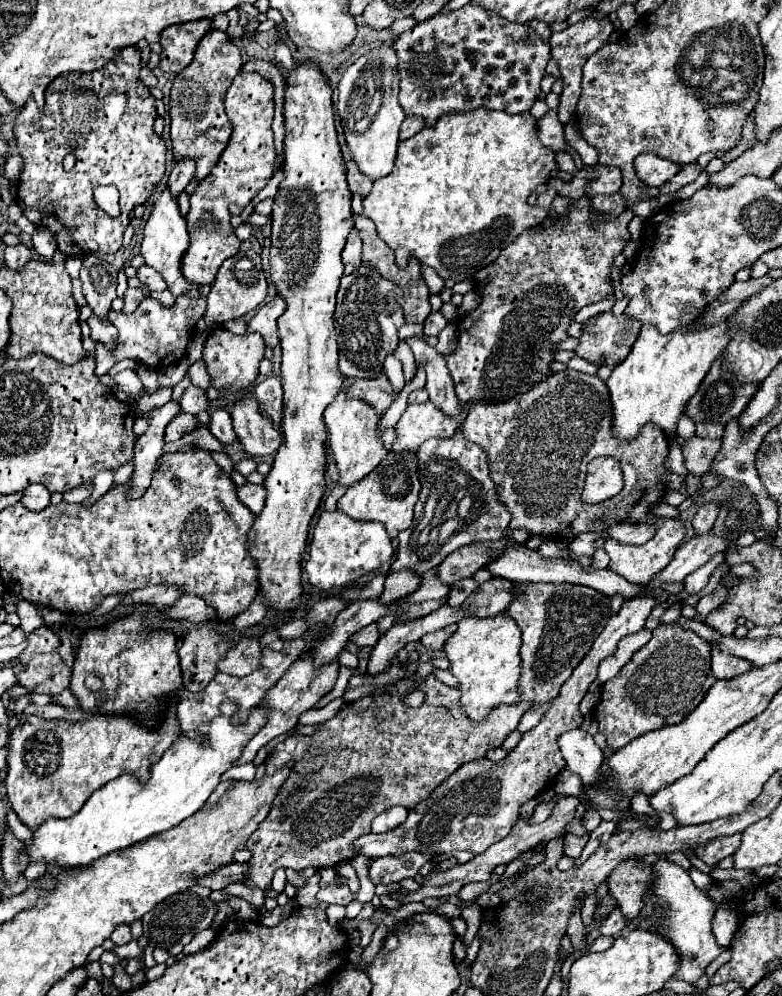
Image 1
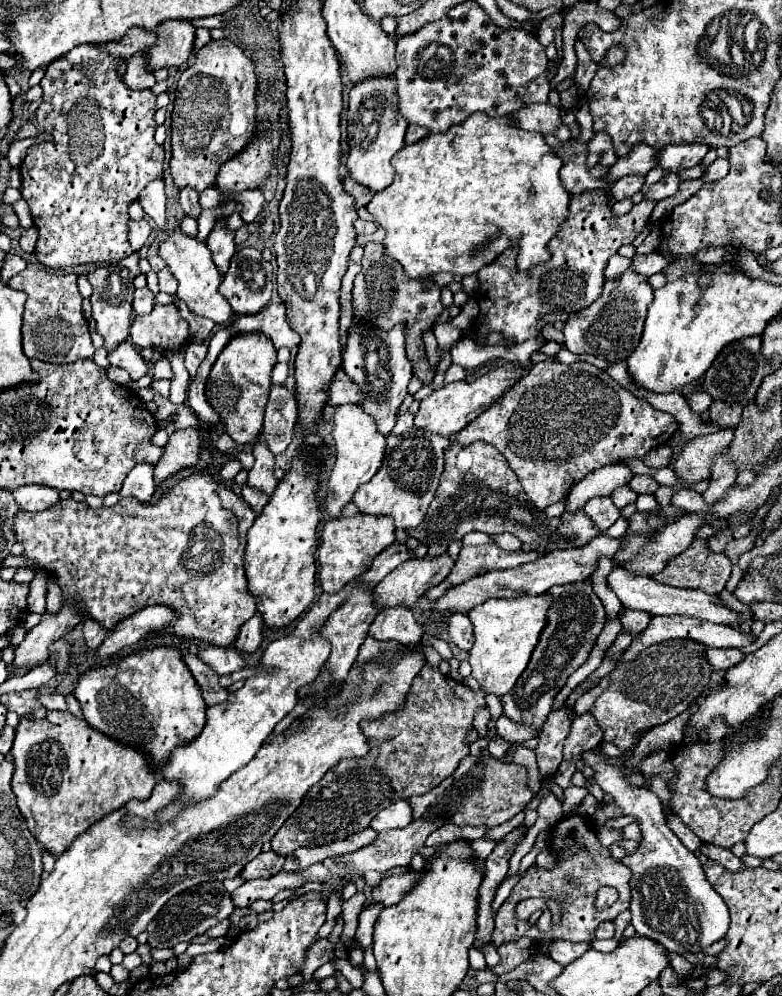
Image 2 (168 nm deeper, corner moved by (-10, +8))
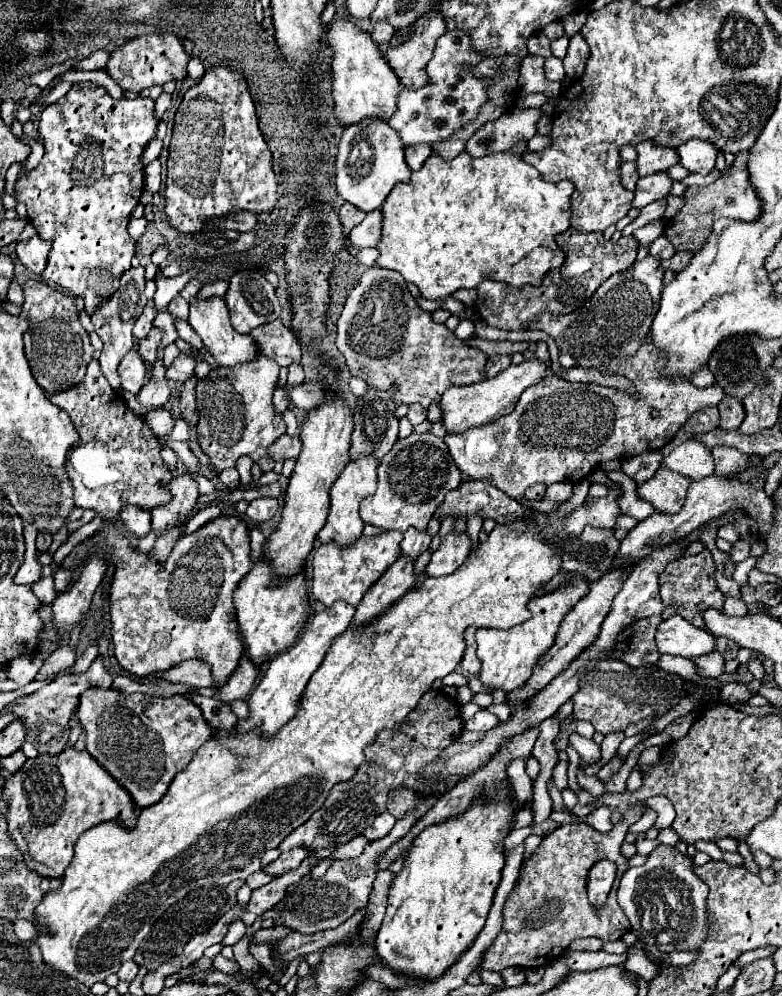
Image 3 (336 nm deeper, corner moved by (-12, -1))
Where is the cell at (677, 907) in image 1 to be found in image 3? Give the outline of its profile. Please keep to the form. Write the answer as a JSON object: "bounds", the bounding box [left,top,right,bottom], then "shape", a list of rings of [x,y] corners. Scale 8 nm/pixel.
{"bounds":[617,846,709,952],"shape":[[[657,846],[645,866],[629,868],[617,892],[619,906],[627,914],[633,932],[639,940],[655,946],[661,952],[673,950],[697,950],[699,944],[709,936],[707,922],[707,884],[693,874],[693,860],[677,852],[673,846]]]}

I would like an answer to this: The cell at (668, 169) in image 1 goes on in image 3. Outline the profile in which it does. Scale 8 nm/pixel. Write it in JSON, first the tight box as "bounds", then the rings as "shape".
{"bounds":[677,140,719,176],"shape":[[[689,140],[687,144],[679,146],[677,152],[679,152],[681,164],[689,172],[697,172],[703,176],[713,170],[717,154],[719,154],[719,150],[715,150],[715,146],[705,140]]]}

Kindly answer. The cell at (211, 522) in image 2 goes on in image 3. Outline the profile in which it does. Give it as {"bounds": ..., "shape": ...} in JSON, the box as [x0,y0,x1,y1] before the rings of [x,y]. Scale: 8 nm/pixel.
{"bounds":[63,516,251,688],"shape":[[[219,516],[199,528],[193,534],[183,534],[177,544],[171,550],[171,556],[165,564],[159,564],[149,558],[149,554],[141,554],[135,548],[129,546],[129,540],[119,536],[117,532],[109,532],[107,538],[101,534],[95,538],[95,542],[83,542],[79,544],[73,554],[69,554],[63,562],[63,568],[75,570],[85,562],[85,558],[97,550],[107,548],[107,544],[113,548],[113,560],[115,560],[115,576],[111,584],[111,638],[115,646],[115,658],[117,662],[131,674],[145,678],[149,674],[169,670],[175,664],[181,664],[185,660],[203,660],[211,666],[211,674],[215,676],[215,686],[221,688],[229,676],[239,666],[239,658],[243,656],[243,642],[239,640],[237,632],[237,620],[235,620],[235,606],[233,606],[233,592],[243,580],[243,576],[251,570],[251,558],[249,558],[249,530],[239,518],[231,516]]]}

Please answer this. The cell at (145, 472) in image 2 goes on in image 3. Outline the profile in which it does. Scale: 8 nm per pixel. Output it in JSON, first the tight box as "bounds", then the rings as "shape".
{"bounds":[119,506,151,538],"shape":[[[123,506],[119,518],[127,526],[127,530],[137,538],[143,538],[151,532],[151,514],[147,510],[141,510],[137,506]]]}

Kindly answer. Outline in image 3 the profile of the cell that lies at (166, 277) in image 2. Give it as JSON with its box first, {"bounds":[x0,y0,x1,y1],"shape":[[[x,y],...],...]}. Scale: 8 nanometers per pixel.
{"bounds":[167,296,189,320],"shape":[[[175,296],[167,310],[171,312],[173,320],[187,320],[187,316],[189,316],[189,304],[181,296]]]}

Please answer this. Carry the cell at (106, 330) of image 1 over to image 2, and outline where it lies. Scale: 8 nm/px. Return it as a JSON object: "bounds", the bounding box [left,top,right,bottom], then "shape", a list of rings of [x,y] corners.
{"bounds":[109,339,147,381],"shape":[[[127,339],[125,343],[119,343],[113,351],[109,351],[109,363],[111,365],[117,365],[121,369],[125,369],[133,381],[141,379],[145,373],[147,373],[147,365],[145,361],[141,359],[137,347],[133,347],[131,339]]]}

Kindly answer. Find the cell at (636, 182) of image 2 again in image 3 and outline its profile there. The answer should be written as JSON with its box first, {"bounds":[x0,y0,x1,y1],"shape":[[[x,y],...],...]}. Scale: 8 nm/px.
{"bounds":[633,172,673,208],"shape":[[[657,172],[645,178],[639,178],[637,182],[637,190],[635,190],[635,200],[633,206],[635,208],[645,208],[647,204],[665,198],[671,190],[673,180],[667,176],[667,172]]]}

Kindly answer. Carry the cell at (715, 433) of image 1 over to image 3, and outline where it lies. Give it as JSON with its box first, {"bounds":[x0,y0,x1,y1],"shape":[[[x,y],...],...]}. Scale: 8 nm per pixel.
{"bounds":[719,396,745,430],"shape":[[[725,396],[719,402],[719,412],[721,412],[719,428],[723,430],[737,430],[745,418],[745,408],[741,400],[735,400],[733,396]]]}

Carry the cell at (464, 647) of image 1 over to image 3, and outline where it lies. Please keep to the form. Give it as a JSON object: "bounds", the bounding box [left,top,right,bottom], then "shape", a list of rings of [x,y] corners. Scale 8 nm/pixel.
{"bounds":[477,572,589,692],"shape":[[[569,572],[565,574],[565,584],[555,588],[553,592],[545,592],[541,596],[535,596],[535,600],[529,602],[531,618],[519,626],[513,626],[509,630],[493,630],[493,628],[479,628],[477,638],[477,656],[481,660],[481,674],[479,680],[485,686],[491,688],[503,688],[505,692],[525,684],[525,680],[531,676],[533,664],[553,646],[555,632],[559,630],[559,624],[563,616],[583,598],[587,596],[589,580],[581,574]]]}

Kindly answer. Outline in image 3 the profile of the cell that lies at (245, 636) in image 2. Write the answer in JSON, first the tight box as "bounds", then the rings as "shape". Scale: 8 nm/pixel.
{"bounds":[219,654,257,704],"shape":[[[243,654],[239,668],[229,678],[229,682],[219,690],[219,698],[223,704],[231,704],[235,700],[245,700],[251,694],[251,688],[257,678],[257,668],[251,664],[247,654]]]}

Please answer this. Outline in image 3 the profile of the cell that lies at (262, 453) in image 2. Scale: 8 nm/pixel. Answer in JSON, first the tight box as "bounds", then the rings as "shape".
{"bounds":[247,498,279,524],"shape":[[[259,498],[259,500],[253,500],[247,508],[247,516],[255,522],[255,524],[263,524],[263,522],[269,522],[275,512],[279,508],[279,502],[277,498]]]}

